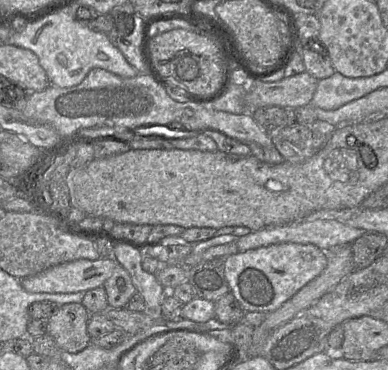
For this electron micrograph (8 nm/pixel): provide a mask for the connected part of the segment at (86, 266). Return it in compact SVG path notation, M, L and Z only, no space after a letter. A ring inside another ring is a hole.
M113 258L78 259L47 268L20 280L30 293L76 293L103 286L119 266Z

